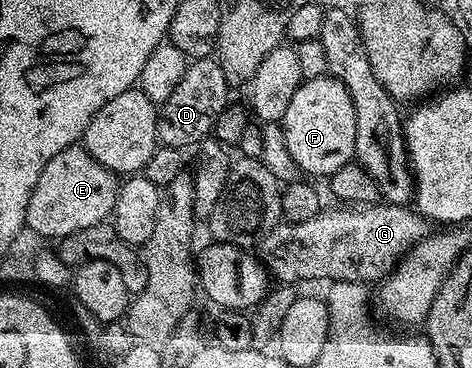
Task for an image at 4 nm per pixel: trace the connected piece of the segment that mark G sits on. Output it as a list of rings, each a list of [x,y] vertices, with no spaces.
[[[377,202],[371,206],[368,205],[349,205],[342,204],[335,205],[336,208],[327,210],[327,208],[318,211],[308,222],[300,223],[287,223],[286,222],[286,258],[300,258],[300,274],[305,274],[308,280],[315,280],[320,278],[328,280],[327,282],[367,282],[371,285],[377,286],[382,280],[389,277],[394,277],[398,262],[403,254],[406,254],[416,243],[422,241],[429,235],[430,224],[421,214],[415,209],[407,206],[392,205],[390,203]]]

